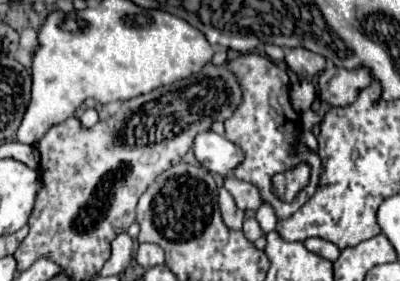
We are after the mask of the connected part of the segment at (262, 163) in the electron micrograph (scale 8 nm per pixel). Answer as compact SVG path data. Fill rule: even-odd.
M261 54L237 56L229 60L227 66L229 70L233 70L233 74L237 74L237 82L241 82L243 100L241 100L241 106L237 106L237 110L233 112L233 118L225 120L225 138L243 150L243 160L241 160L241 166L235 166L225 178L239 178L255 184L259 188L263 202L273 206L277 218L289 218L311 198L323 172L319 154L309 150L303 142L299 142L297 132L301 130L301 120L295 108L291 106L289 76L283 68L279 68L275 62L271 62L267 56L261 56ZM303 161L307 161L311 166L311 182L297 196L297 200L293 200L291 204L285 204L283 200L275 198L271 190L271 178L275 174L275 168L289 168Z

